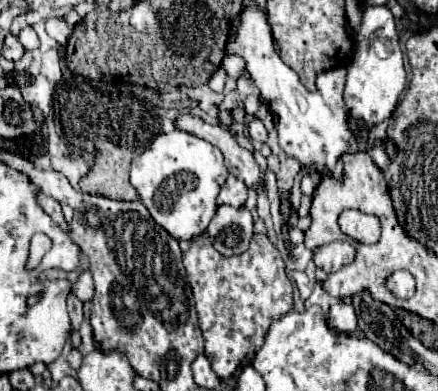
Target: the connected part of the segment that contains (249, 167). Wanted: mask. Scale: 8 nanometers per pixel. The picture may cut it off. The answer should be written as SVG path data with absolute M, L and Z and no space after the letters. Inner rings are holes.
M182 115L176 121L176 125L178 125L178 129L184 129L184 131L216 145L226 159L228 173L242 179L248 189L254 189L256 193L264 191L264 185L266 185L264 183L264 171L256 163L254 155L248 149L240 147L228 129L218 127L218 125L208 125L202 119L192 117L192 115Z

